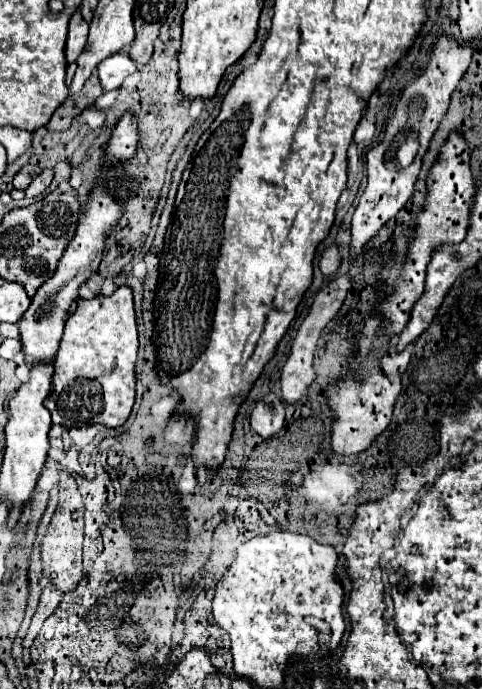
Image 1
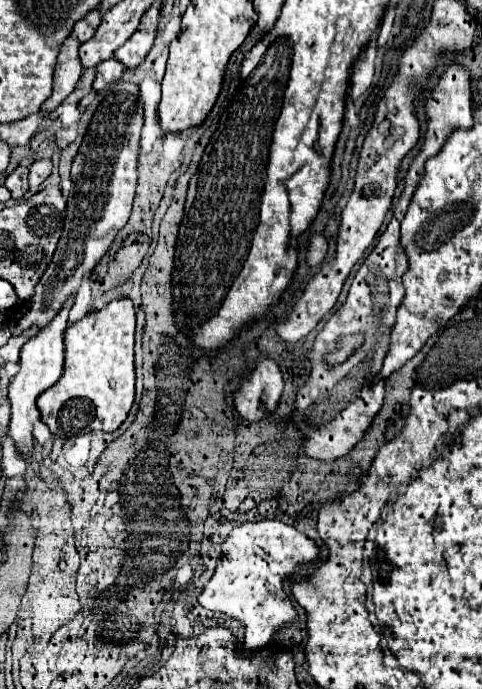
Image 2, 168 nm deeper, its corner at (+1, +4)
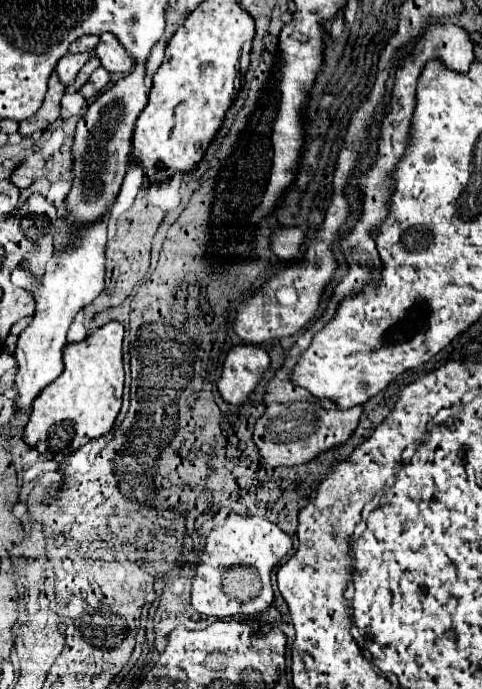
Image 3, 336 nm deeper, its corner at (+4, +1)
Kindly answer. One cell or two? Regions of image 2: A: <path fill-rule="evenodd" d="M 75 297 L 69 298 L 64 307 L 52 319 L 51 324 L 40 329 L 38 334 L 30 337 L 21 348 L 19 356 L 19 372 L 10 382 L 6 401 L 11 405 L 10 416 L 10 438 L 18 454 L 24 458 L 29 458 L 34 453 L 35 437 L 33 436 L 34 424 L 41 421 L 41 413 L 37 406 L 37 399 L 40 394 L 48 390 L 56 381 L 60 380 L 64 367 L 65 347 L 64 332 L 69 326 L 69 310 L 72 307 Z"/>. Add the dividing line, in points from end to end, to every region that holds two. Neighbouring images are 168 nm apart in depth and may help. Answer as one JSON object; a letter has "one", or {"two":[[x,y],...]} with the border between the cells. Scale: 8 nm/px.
{"A":"one"}

